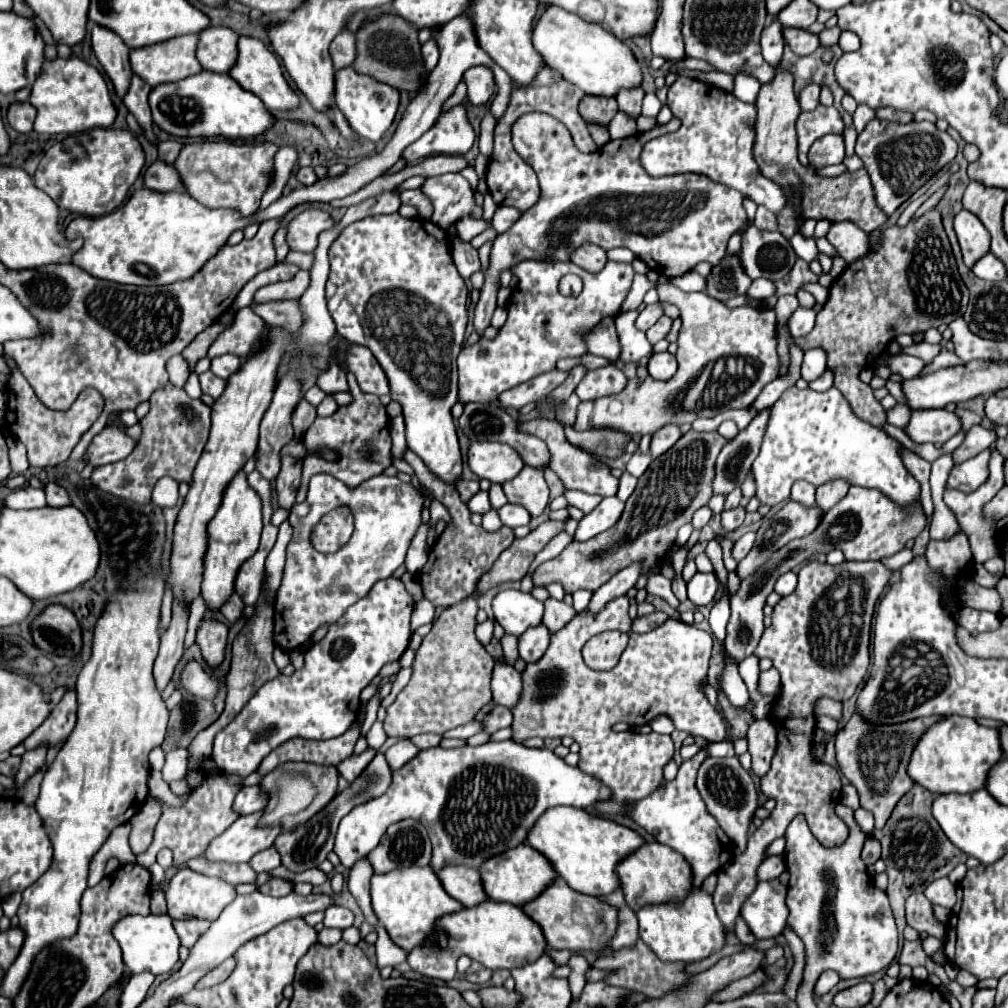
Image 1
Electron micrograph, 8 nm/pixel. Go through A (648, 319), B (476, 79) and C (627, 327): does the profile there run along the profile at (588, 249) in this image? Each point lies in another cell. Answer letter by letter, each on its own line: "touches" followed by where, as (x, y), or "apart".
A: apart
B: apart
C: apart

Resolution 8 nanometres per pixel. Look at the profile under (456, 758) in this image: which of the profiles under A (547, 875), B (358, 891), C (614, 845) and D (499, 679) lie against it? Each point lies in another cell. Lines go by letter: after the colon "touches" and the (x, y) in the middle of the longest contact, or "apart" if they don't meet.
A: touches (499, 853)
B: touches (356, 861)
C: touches (551, 807)
D: apart

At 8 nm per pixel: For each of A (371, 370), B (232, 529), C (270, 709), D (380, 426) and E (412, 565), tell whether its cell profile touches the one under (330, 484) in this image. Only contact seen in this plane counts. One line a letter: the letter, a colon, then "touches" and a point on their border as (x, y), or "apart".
A: apart
B: apart
C: touches (361, 598)
D: touches (338, 480)
E: touches (410, 542)

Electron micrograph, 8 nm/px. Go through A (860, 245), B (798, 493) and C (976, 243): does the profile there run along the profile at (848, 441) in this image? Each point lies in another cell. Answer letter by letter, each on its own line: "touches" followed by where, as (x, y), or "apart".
A: apart
B: touches (802, 480)
C: apart

